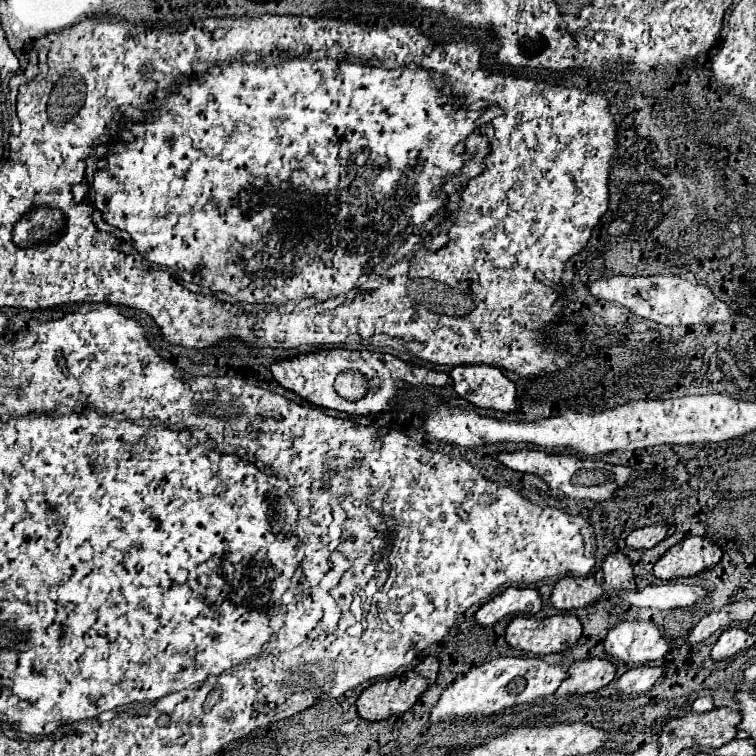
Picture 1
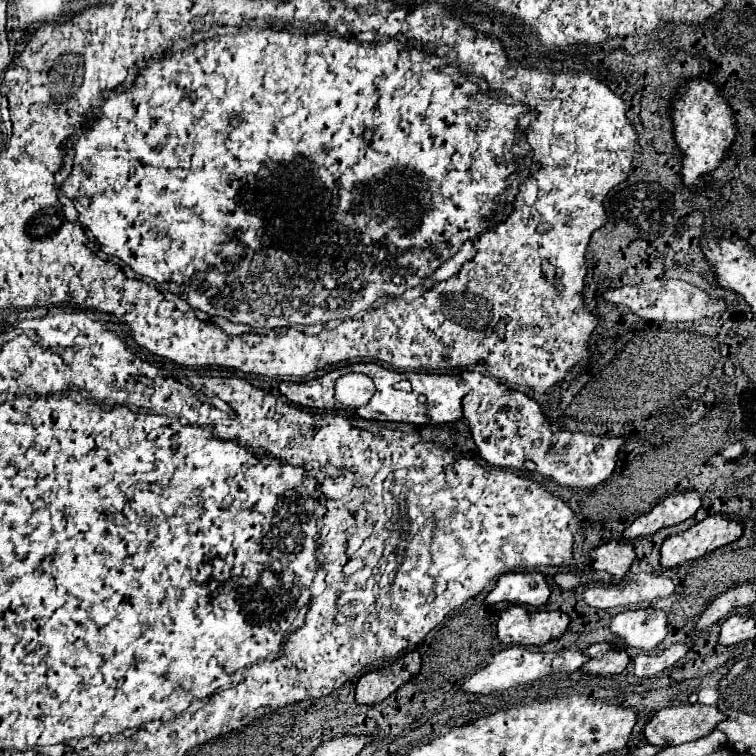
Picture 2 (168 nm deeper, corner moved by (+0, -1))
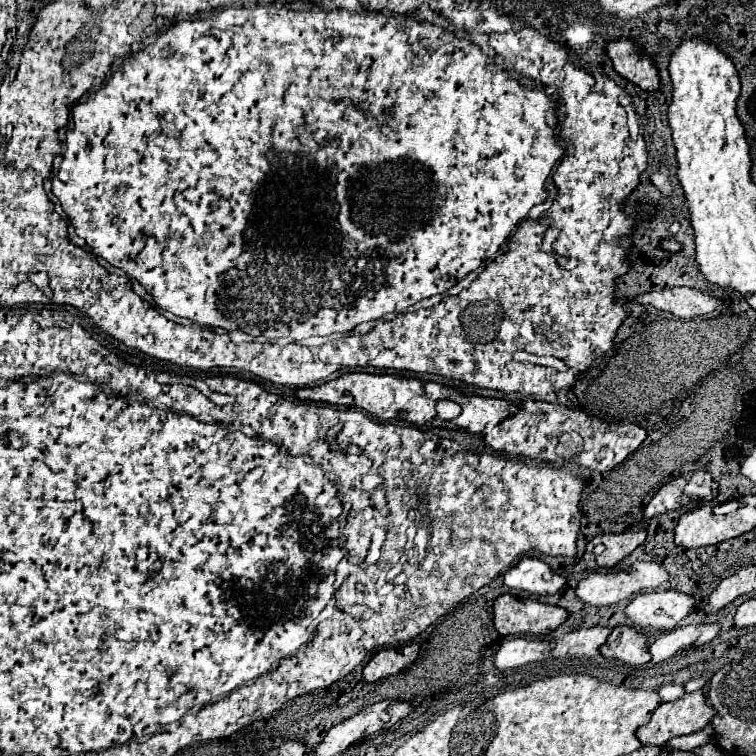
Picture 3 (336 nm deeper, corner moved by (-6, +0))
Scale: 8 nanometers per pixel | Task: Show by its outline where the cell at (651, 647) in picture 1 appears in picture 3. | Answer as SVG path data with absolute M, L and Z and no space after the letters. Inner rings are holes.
M658 589L640 593L626 607L626 615L636 629L674 629L692 609L694 595L676 589Z

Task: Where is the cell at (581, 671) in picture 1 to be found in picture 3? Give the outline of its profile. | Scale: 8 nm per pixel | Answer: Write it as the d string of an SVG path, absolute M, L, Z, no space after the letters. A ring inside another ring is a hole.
M618 625L612 629L608 641L600 647L600 653L604 657L616 657L628 665L648 663L650 661L648 635L634 627Z

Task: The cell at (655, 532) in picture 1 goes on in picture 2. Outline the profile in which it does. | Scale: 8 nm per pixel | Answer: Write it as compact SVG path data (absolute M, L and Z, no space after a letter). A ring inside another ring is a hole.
M688 492L688 494L672 494L666 500L662 500L648 514L636 518L624 530L624 538L626 540L648 538L648 536L656 534L662 528L676 526L676 524L684 522L686 518L692 518L696 514L696 510L700 508L700 504L702 504L700 502L700 496L694 494L694 492Z

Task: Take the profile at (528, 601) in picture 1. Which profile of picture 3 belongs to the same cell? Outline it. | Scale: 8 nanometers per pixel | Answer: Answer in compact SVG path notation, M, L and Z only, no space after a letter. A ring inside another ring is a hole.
M522 557L504 575L504 585L510 589L522 589L534 595L556 593L566 584L566 579L554 573L544 561L534 557Z

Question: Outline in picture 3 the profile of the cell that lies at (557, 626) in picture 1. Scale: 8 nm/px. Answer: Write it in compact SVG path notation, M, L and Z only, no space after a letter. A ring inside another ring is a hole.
M500 595L494 601L494 627L500 635L546 635L566 621L562 607L534 599Z

